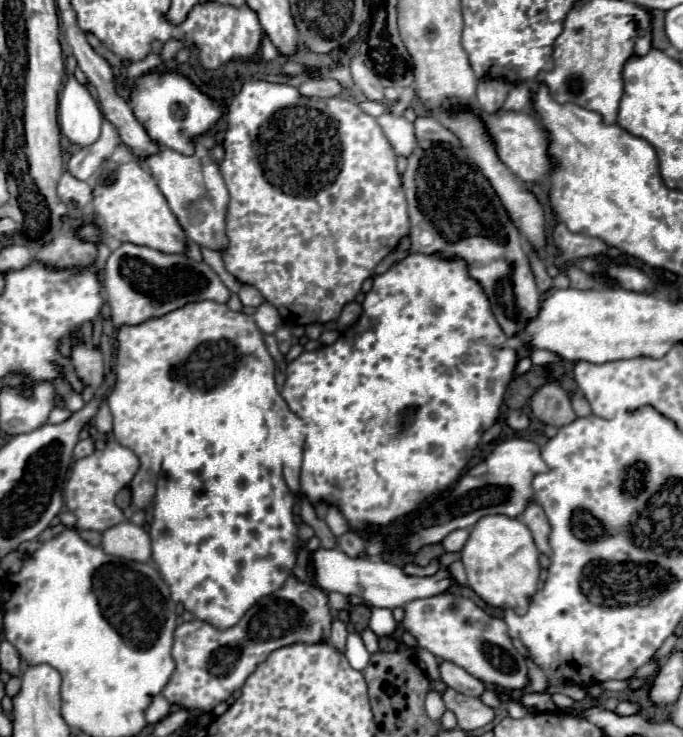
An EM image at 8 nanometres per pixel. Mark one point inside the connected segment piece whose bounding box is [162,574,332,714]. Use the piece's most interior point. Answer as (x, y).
(211, 664)

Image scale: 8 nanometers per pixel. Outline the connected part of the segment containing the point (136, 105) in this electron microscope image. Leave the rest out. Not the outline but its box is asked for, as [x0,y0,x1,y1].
[130,70,224,156]

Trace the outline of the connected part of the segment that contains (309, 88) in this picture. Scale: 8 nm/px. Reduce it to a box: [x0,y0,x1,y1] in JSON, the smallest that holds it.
[300,78,342,98]

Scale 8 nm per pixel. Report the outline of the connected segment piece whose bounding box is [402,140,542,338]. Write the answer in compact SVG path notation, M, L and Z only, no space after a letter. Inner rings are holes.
M424 140L418 144L418 148L408 158L408 168L404 172L402 180L406 200L408 200L408 214L410 214L410 252L444 252L446 258L464 258L468 262L468 272L474 280L478 280L484 286L484 292L490 298L492 312L502 326L504 334L508 338L514 338L524 332L524 324L538 316L542 294L536 288L534 274L530 270L528 256L524 252L524 240L520 232L514 228L510 218L506 216L506 210L502 208L502 202L498 200L496 192L490 188L490 182L482 176L478 166L466 156L466 152L450 142L430 142ZM428 232L434 236L432 244L422 246L420 234Z

